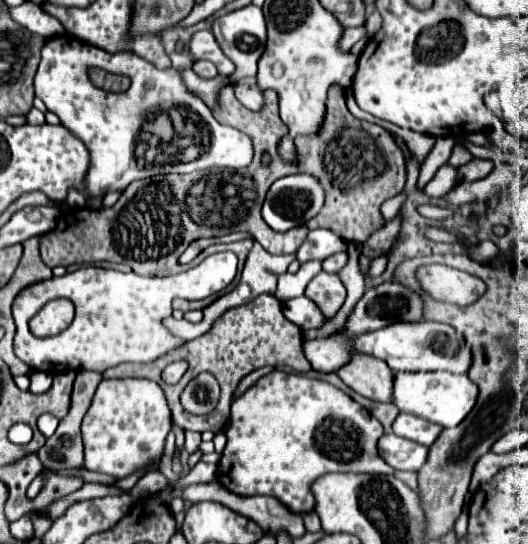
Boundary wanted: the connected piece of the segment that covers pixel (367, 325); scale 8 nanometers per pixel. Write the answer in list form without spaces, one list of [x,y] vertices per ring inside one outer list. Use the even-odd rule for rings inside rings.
[[[383,282],[375,288],[369,288],[363,294],[363,298],[357,302],[355,310],[351,312],[349,322],[347,322],[343,332],[363,334],[363,332],[371,332],[371,330],[377,330],[381,326],[395,324],[395,322],[421,322],[421,320],[423,320],[423,296],[421,296],[421,292],[415,292],[399,282]]]

